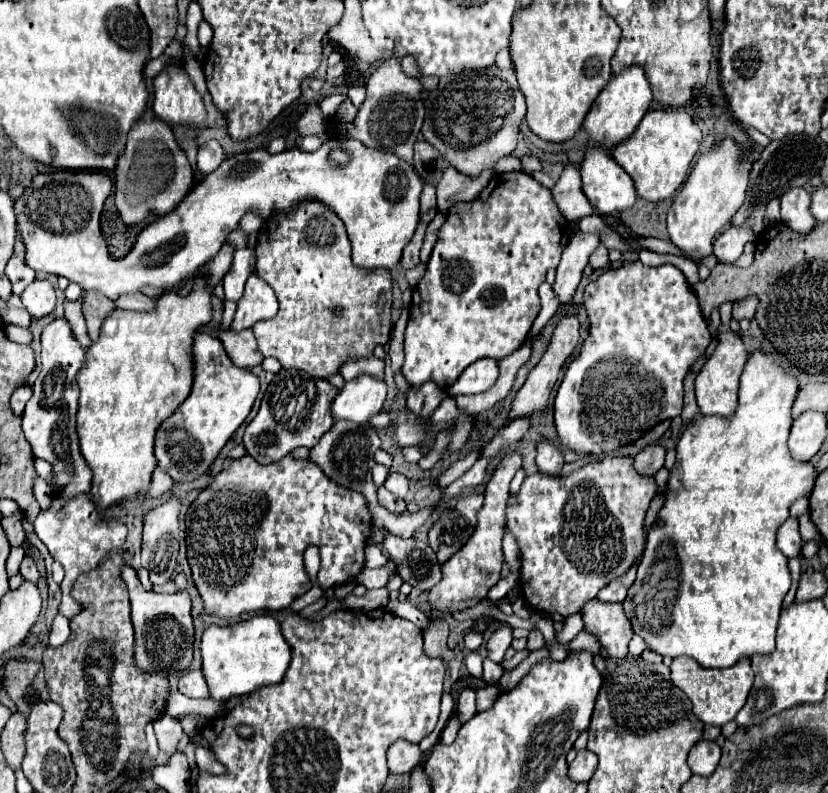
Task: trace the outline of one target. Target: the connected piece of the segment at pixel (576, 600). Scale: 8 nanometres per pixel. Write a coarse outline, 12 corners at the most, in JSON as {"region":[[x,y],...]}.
{"region":[[612,456],[506,508],[528,604],[570,616],[644,552],[654,476]]}

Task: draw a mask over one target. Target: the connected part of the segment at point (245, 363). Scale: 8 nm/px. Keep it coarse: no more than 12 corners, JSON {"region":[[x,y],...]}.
{"region":[[220,330],[230,360],[242,368],[260,366],[252,330]]}

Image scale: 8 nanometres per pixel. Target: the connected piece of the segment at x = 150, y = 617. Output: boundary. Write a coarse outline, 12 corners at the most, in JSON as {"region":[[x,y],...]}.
{"region":[[130,590],[134,666],[178,678],[192,662],[190,594]]}

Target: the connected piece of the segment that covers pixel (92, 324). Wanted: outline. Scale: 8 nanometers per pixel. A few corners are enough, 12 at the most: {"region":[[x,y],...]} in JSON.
{"region":[[96,292],[84,294],[84,318],[92,342],[114,302]]}

